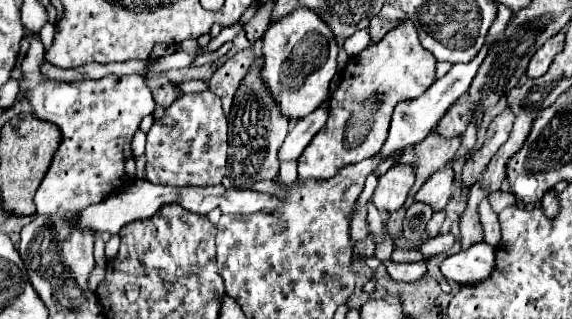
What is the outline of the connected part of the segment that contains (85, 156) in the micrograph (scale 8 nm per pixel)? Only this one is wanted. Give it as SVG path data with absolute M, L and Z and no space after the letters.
M33 35L29 53L21 65L23 75L19 79L19 89L23 91L23 99L31 103L33 115L37 119L49 121L59 127L61 143L53 155L53 161L51 161L51 167L45 179L41 181L35 193L35 205L37 205L37 213L81 211L89 205L95 205L97 201L103 201L113 191L121 189L123 185L135 179L135 159L131 153L131 139L133 139L133 133L139 129L141 119L153 113L155 103L153 103L151 91L145 85L145 79L139 75L129 75L129 77L107 75L99 81L75 81L75 83L61 83L61 81L45 79L41 73L41 67L45 61L43 53L45 53L45 47L41 43L41 37Z

